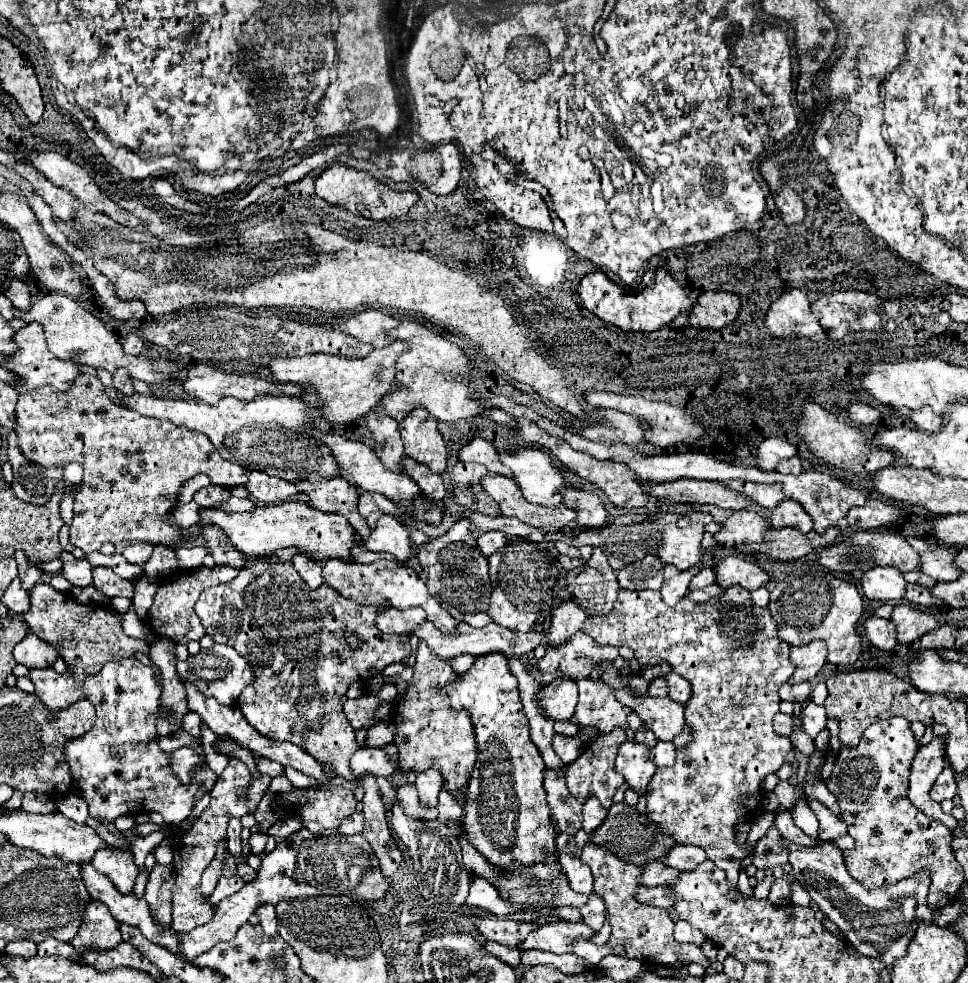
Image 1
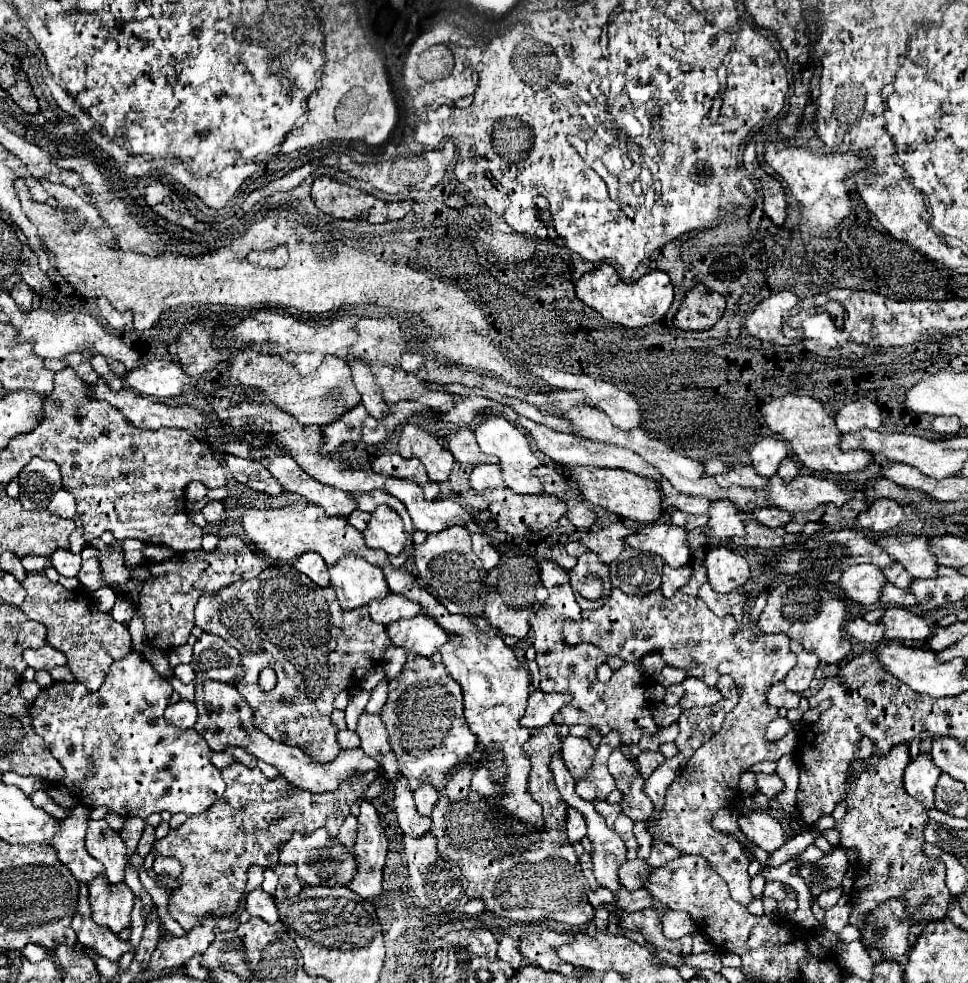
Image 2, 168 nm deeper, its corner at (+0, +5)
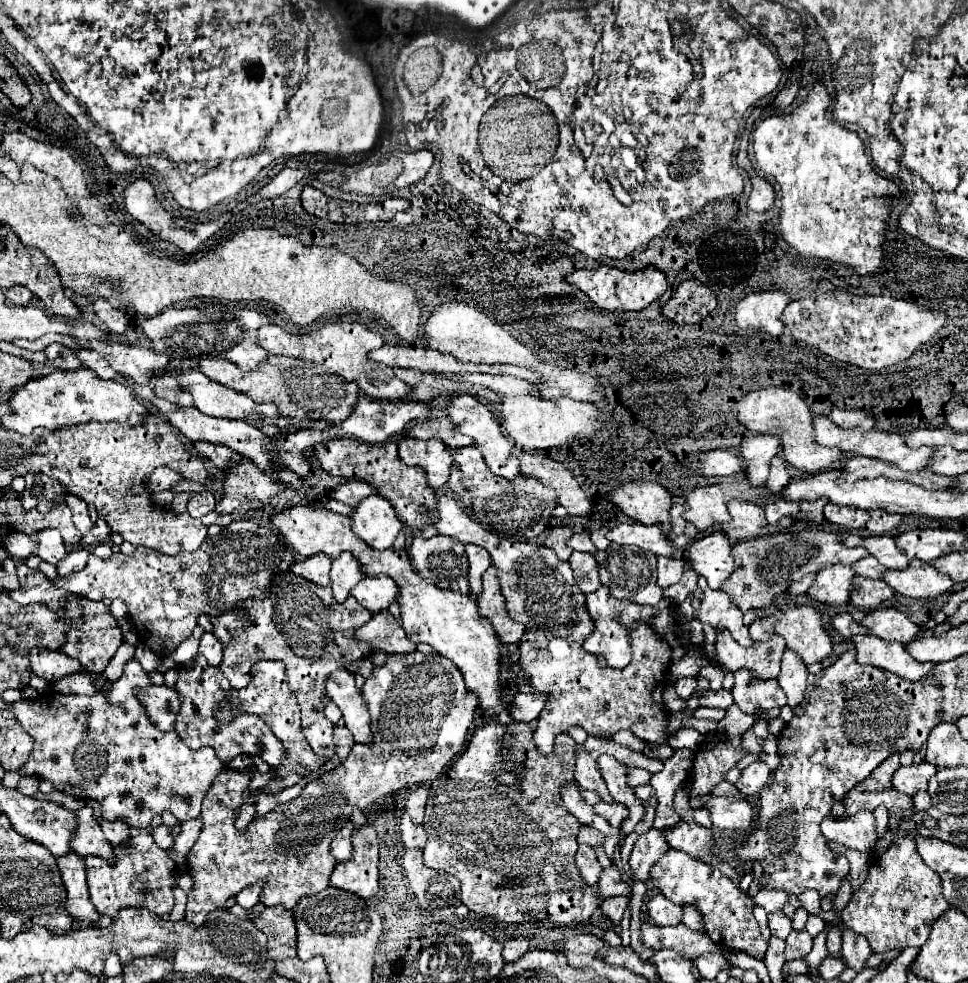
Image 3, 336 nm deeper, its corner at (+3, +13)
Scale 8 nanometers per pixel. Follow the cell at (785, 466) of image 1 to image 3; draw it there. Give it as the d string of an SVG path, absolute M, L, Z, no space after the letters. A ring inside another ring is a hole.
M774 457L772 463L770 463L770 477L766 479L764 487L766 491L778 495L778 491L782 491L786 487L786 483L790 483L790 475L788 475L788 469L786 469L786 463L782 457Z

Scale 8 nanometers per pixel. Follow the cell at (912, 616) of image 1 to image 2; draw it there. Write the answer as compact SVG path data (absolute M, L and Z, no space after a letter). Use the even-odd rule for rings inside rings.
M889 607L881 619L885 623L885 637L891 641L917 641L927 639L931 635L931 627L925 623L923 617L903 609L903 607Z

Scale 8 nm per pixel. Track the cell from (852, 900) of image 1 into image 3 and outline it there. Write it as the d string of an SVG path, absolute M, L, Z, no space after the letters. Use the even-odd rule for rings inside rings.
M742 795L710 797L702 807L710 811L712 825L718 829L748 829L752 825L752 805Z

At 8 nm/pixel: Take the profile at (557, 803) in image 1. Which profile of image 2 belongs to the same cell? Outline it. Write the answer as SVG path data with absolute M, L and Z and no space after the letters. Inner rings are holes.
M567 807L567 837L571 843L575 841L581 841L587 833L587 827L585 827L585 817L579 813L579 811L573 811L573 807Z

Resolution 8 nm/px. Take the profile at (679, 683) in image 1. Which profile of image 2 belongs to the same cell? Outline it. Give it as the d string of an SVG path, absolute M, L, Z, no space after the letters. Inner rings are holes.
M687 677L683 683L685 693L679 701L679 705L683 709L691 709L691 707L705 707L705 705L713 705L717 701L721 701L721 693L717 687L709 687L705 685L701 679L697 677Z

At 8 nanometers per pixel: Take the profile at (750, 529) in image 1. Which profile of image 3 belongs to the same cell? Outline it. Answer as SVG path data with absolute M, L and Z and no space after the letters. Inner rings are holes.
M720 485L710 487L696 487L686 497L688 509L684 511L684 519L694 523L696 529L708 529L716 523L730 521L726 511L726 499Z

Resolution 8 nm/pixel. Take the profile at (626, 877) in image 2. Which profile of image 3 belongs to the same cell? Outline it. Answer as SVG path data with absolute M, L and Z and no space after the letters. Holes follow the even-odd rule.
M616 865L602 871L602 875L598 879L598 897L608 899L608 897L616 897L616 895L630 895L630 893L632 893L632 889L626 883L622 883Z

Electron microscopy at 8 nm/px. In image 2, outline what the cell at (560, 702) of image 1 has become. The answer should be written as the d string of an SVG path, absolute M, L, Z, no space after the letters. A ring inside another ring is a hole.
M535 691L529 695L527 711L521 717L525 727L547 727L553 723L553 715L571 701L569 693L543 693Z

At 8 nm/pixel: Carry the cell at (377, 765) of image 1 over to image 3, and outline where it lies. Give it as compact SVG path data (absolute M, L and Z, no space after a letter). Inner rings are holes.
M196 653L190 661L178 665L178 679L174 689L182 699L182 705L176 717L176 733L190 749L198 751L202 747L212 747L216 751L216 757L224 765L238 755L260 755L270 767L278 767L278 763L282 763L284 759L282 745L278 743L274 733L262 723L262 719L258 719L256 715L234 719L228 725L222 725L218 723L218 719L214 719L214 709L224 701L226 693L232 687L230 683L226 683L226 677L222 675L222 671L218 667L210 667L200 653Z

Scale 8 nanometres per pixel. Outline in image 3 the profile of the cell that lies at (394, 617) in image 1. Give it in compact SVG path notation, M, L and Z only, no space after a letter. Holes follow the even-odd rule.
M386 575L364 577L358 583L358 587L354 587L354 591L350 591L350 595L354 595L356 601L362 607L366 607L370 613L386 611L388 605L392 601L396 601L396 593L398 593L398 587L396 587L394 579L390 579Z

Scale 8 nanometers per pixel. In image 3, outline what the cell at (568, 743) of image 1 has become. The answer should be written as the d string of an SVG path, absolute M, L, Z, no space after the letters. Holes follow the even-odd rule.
M578 745L578 751L576 751L576 773L574 773L574 777L576 777L576 783L582 789L598 793L598 797L604 803L612 803L612 797L606 791L606 785L602 783L602 775L598 771L598 763L586 753L586 749L582 745Z

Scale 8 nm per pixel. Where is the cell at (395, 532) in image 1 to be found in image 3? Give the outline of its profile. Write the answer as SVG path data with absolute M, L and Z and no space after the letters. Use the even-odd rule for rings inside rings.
M370 495L358 503L350 515L354 533L372 549L390 549L402 529L400 519L388 499Z

